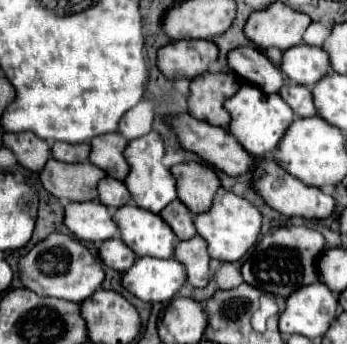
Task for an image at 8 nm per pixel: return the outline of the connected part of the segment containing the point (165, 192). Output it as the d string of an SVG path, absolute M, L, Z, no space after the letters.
M150 131L148 135L130 141L124 155L126 155L126 159L130 159L130 173L128 173L124 183L126 183L128 191L132 193L134 203L142 209L152 211L152 213L160 213L168 203L172 203L176 199L174 177L172 177L170 169L162 163L164 155L166 155L166 149L164 149L160 133Z

